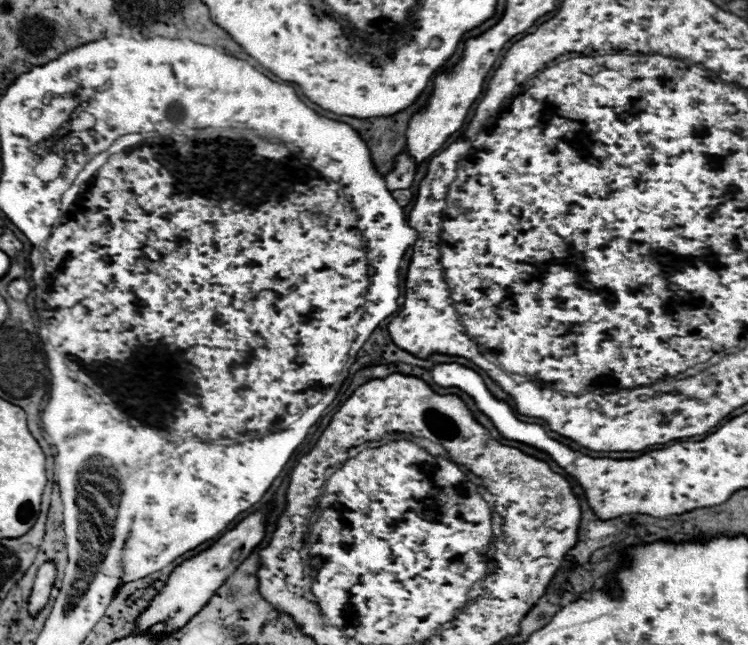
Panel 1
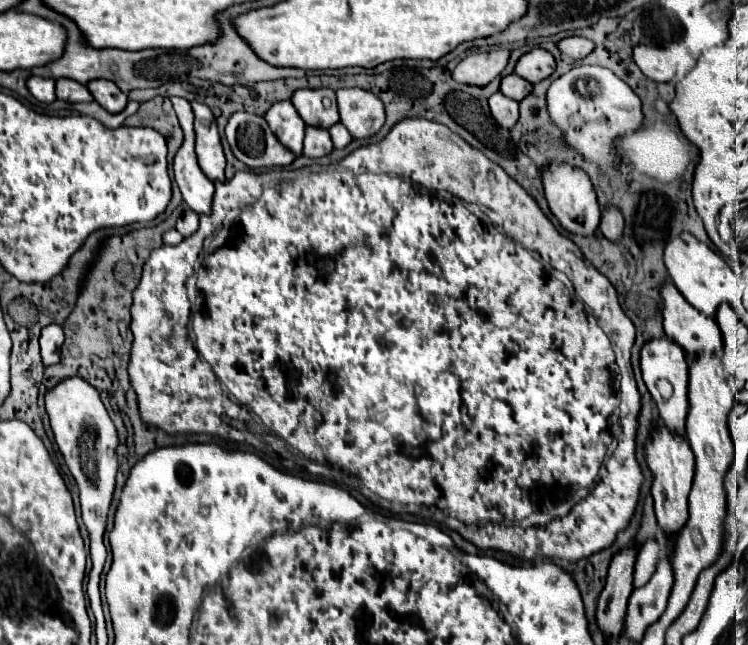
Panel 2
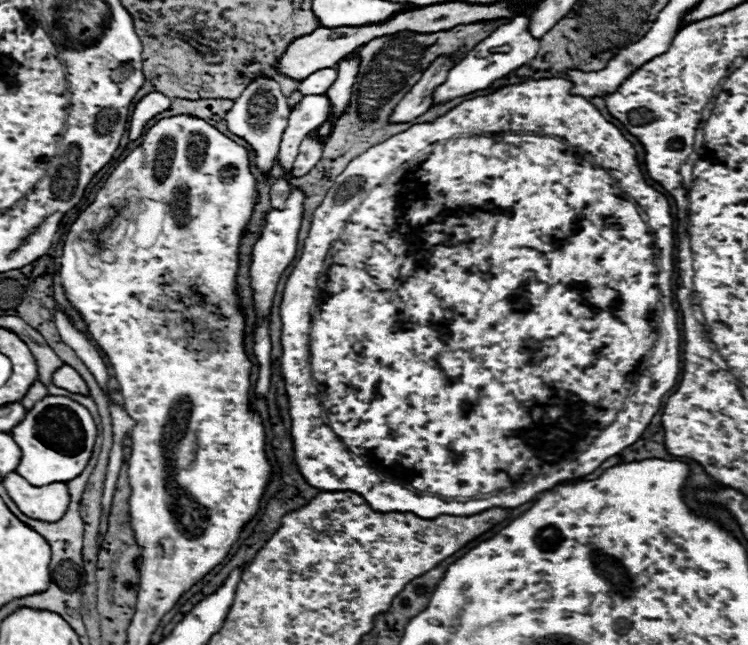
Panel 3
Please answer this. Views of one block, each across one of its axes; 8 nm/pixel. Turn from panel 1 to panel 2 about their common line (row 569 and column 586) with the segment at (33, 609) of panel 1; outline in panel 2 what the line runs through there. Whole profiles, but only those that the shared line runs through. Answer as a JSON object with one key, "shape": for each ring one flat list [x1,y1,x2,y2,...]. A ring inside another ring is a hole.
{"shape":[[570,36,570,38,564,38,558,42,560,54,570,56,572,60,582,60,584,56,588,56,592,52,592,48,594,48,592,42,586,38,580,38,580,36]]}

